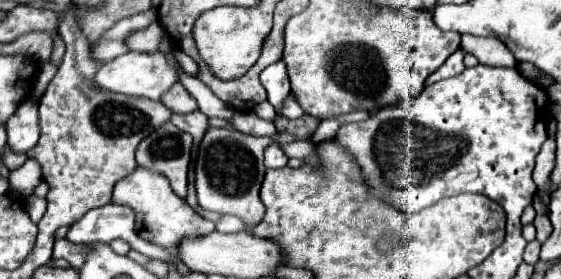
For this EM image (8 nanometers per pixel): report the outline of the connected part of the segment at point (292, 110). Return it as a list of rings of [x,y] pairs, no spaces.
[[[288,94],[286,100],[282,102],[282,114],[284,114],[286,118],[300,118],[300,116],[304,114],[304,110],[300,108],[298,100],[294,98],[294,94]]]

